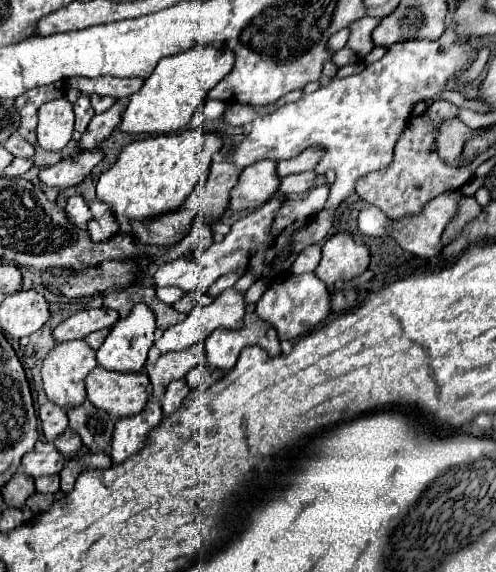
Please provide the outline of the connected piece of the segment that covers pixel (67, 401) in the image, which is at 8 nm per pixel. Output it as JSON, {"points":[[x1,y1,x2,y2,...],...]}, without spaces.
{"points":[[72,340,72,342,58,342,44,358,42,362,42,380,46,396,56,402,58,406,72,408,86,400,86,388,84,378,86,374,96,366,96,352,84,342,84,340]]}

